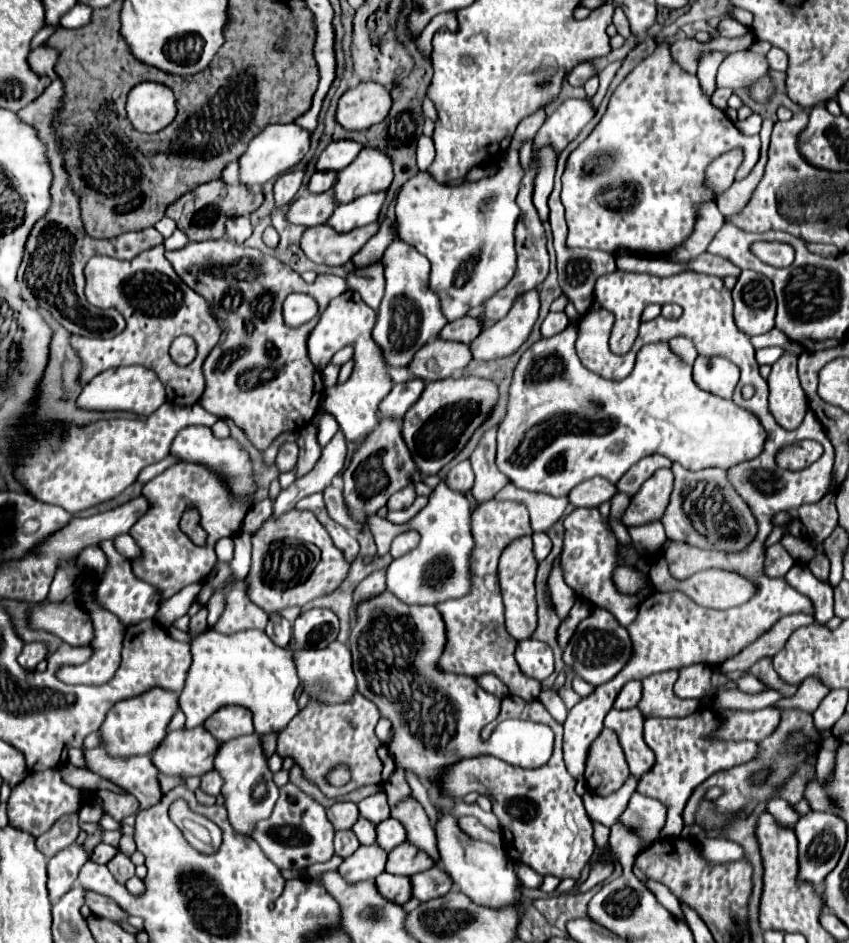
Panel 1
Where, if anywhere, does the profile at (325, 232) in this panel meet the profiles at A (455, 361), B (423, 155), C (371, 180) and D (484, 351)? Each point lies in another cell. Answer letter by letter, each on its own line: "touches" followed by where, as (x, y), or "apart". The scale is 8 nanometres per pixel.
A: apart
B: apart
C: apart
D: apart

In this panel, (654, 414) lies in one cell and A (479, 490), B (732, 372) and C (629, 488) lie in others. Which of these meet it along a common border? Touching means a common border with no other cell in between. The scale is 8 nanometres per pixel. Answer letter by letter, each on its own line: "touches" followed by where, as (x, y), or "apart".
A: touches (495, 455)
B: touches (706, 390)
C: touches (641, 458)

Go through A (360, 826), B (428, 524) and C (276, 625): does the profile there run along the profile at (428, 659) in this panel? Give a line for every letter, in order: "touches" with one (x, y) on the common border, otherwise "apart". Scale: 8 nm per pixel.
A: apart
B: touches (406, 602)
C: apart

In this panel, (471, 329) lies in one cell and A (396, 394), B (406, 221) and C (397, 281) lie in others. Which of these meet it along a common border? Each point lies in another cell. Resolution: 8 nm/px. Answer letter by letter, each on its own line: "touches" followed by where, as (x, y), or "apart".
A: apart
B: touches (456, 318)
C: touches (442, 328)

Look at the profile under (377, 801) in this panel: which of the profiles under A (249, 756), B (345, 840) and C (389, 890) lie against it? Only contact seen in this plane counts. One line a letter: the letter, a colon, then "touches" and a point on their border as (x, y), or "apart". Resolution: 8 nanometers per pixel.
A: apart
B: apart
C: apart

